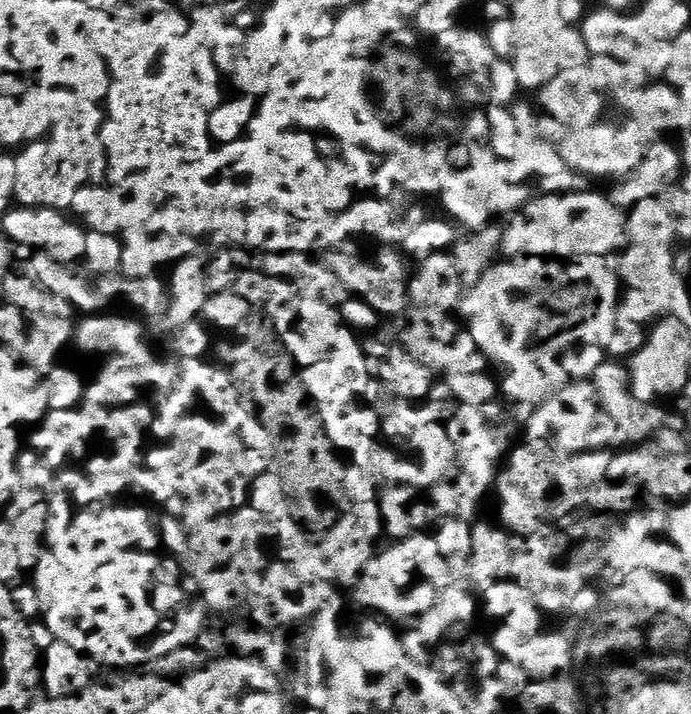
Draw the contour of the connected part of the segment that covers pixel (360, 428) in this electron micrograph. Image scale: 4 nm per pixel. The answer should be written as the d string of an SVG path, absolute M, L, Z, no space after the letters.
M270 252L261 255L259 257L260 261L257 264L255 261L254 266L249 267L248 271L242 273L238 278L238 282L234 282L222 294L209 296L206 303L204 303L204 308L200 311L199 317L189 321L184 328L179 329L177 336L180 337L176 340L177 354L175 353L175 355L178 357L180 377L176 379L176 385L172 387L172 391L163 397L164 405L157 410L156 417L152 420L152 445L149 448L147 445L146 451L142 456L142 467L139 469L139 472L141 471L141 489L139 488L139 491L149 501L157 500L169 512L165 513L179 527L180 524L184 527L184 536L188 539L188 552L192 555L192 580L196 583L197 590L200 591L201 598L199 597L199 599L202 601L203 607L209 613L221 612L224 616L245 616L246 619L253 620L251 623L260 630L288 630L291 624L300 624L303 620L305 622L311 621L319 612L323 612L325 608L335 601L332 599L335 598L340 584L345 584L345 586L351 585L356 577L363 572L364 567L371 562L378 548L376 539L381 539L382 536L378 487L376 488L377 481L375 479L372 479L373 481L368 480L368 472L370 476L369 464L374 455L374 445L377 443L378 433L382 428L382 420L379 415L376 417L372 413L375 411L361 399L363 384L370 379L370 372L368 372L368 362L364 358L364 352L360 349L360 340L356 337L363 328L370 327L374 322L377 323L378 317L370 306L366 306L350 290L346 290L346 286L342 286L342 282L338 282L338 278L334 278L334 274L330 274L330 270L324 263L319 259L311 260L312 258L311 255L302 252Z

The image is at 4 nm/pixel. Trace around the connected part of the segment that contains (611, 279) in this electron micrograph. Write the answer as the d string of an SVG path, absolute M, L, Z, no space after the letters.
M577 190L575 192L565 192L563 194L540 194L528 201L519 212L515 213L507 221L508 226L503 229L503 240L501 242L499 259L493 262L484 273L480 280L475 281L465 291L464 298L460 302L458 309L463 323L468 329L468 333L474 338L474 342L480 347L480 353L493 369L500 368L504 375L502 380L502 392L512 400L517 400L520 404L535 406L541 400L548 399L553 392L574 380L588 380L595 374L601 362L605 361L604 347L611 342L612 336L616 331L616 309L622 295L622 285L618 279L617 269L608 259L625 247L626 244L626 216L621 209L617 208L611 199L608 200L600 192L588 192L589 190Z

